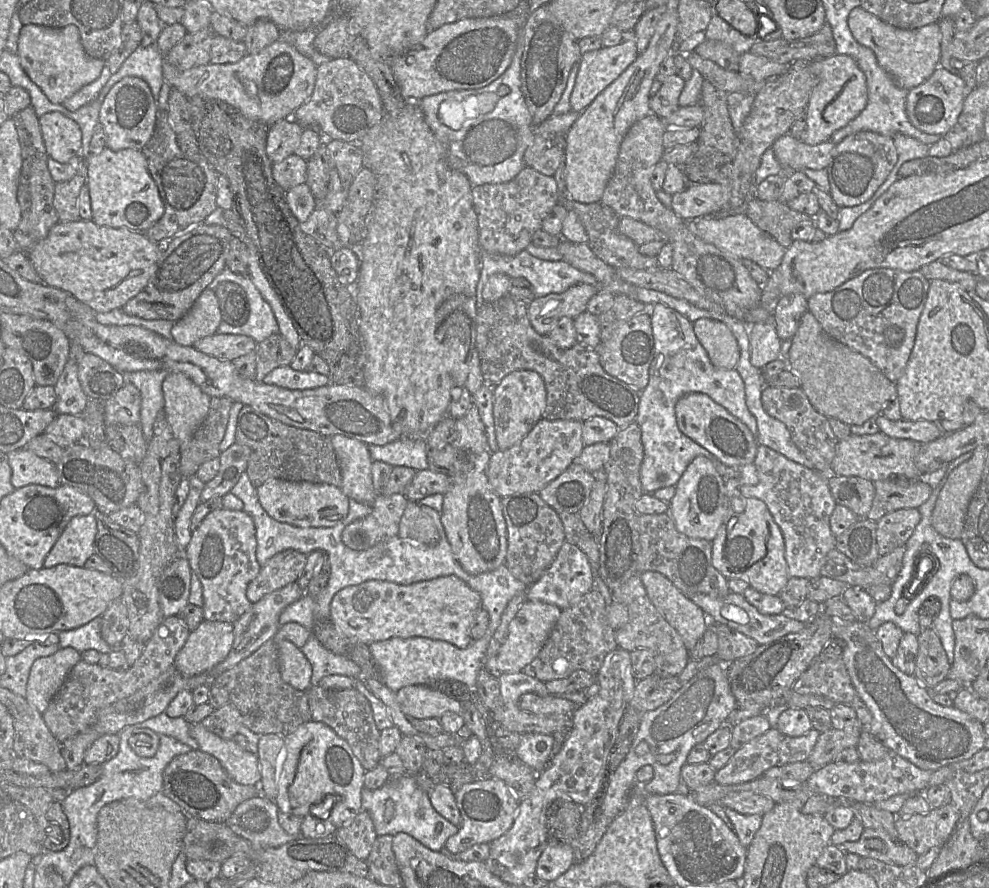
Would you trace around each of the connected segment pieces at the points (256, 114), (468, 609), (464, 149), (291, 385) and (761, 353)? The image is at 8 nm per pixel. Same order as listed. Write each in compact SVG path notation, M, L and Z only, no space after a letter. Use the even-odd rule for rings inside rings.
M277 40L257 54L246 55L231 64L210 64L179 70L165 59L163 78L172 88L187 98L202 98L223 102L250 120L272 125L290 118L311 97L317 74L317 66L292 45Z
M455 575L408 585L369 580L347 586L334 595L330 620L344 635L367 645L393 637L425 637L466 648L473 641L470 626L481 608L480 594Z
M522 28L517 41L517 48L511 64L503 75L489 85L474 90L453 90L414 100L421 108L424 119L436 139L441 144L447 163L469 179L473 186L504 183L514 179L525 167L524 153L532 144L535 136L540 134L552 140L563 137L580 116L580 112L569 111L566 114L552 114L538 126L534 126L521 91L521 59L524 50Z
M288 365L272 370L266 375L263 383L289 390L307 390L329 385L330 378L314 372L296 371Z
M773 313L773 320L767 320L764 322L755 323L749 326L749 344L750 344L750 356L751 356L751 363L754 367L762 369L767 363L779 359L780 358L780 348L781 342L779 336L776 332L776 327L774 323L774 313Z

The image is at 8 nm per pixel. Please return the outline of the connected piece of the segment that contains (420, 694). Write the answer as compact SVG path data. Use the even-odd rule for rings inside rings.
M424 685L405 686L395 696L402 712L415 719L440 719L447 712L461 716L462 707L458 701Z

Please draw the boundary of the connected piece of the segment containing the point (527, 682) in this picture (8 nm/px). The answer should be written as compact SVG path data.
M523 672L499 674L498 681L503 705L507 708L516 708L519 698L525 693L542 697L550 694L544 682Z

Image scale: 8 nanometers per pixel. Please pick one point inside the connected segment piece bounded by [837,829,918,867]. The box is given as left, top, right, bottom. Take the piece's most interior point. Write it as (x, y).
(875, 844)

